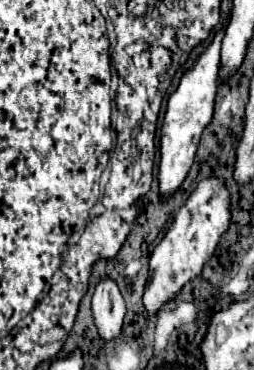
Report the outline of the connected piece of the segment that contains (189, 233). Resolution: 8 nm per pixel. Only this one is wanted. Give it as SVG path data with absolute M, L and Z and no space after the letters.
M207 177L197 183L183 207L175 213L173 225L151 253L149 261L149 283L143 295L143 305L149 315L155 315L165 301L171 301L185 283L201 275L203 265L213 255L221 235L227 231L231 221L229 213L229 189L221 177Z

